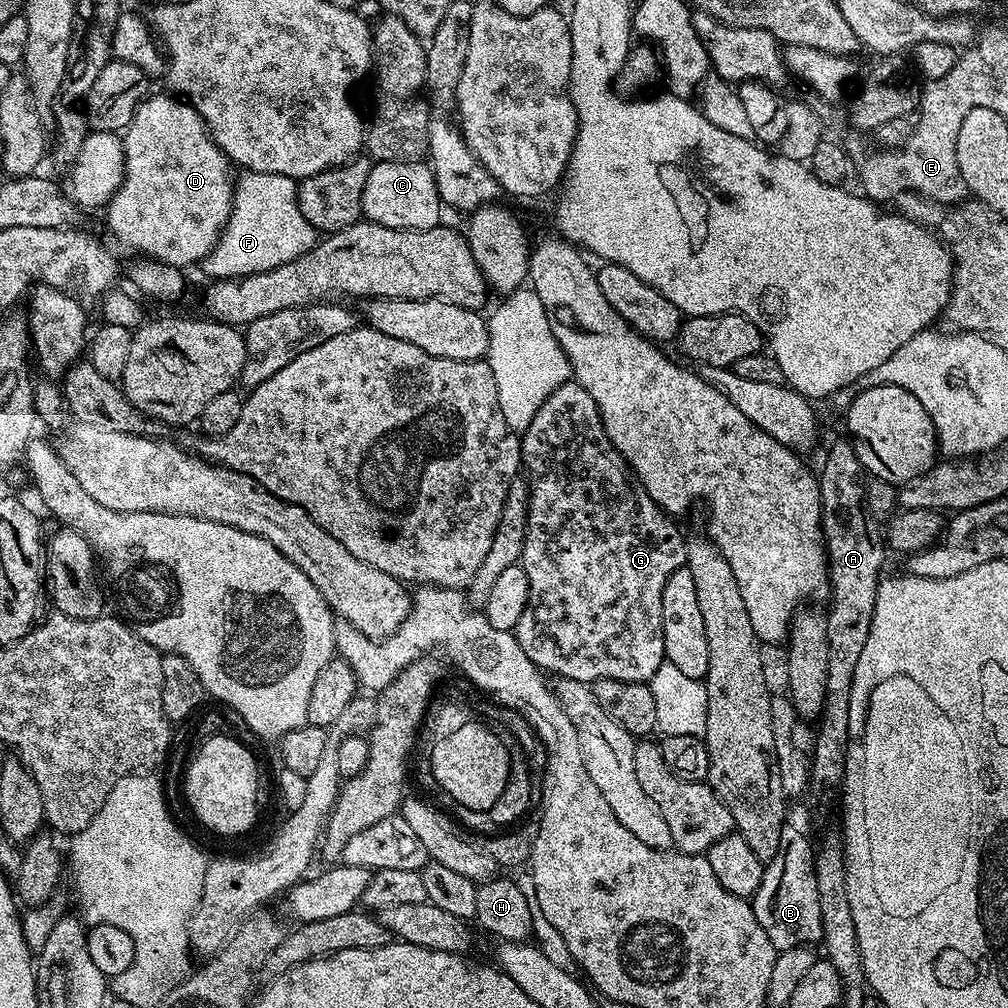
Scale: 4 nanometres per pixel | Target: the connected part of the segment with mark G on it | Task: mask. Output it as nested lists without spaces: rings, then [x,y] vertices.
[[[569,382],[558,386],[542,406],[538,406],[538,414],[534,414],[534,422],[520,436],[520,458],[523,471],[528,481],[528,525],[526,526],[526,542],[522,546],[520,565],[526,570],[526,578],[530,582],[530,594],[526,602],[526,610],[522,610],[522,618],[518,618],[514,635],[518,646],[536,664],[536,667],[547,673],[557,672],[557,677],[569,682],[591,685],[602,678],[618,678],[622,682],[651,681],[658,666],[666,663],[664,659],[664,639],[662,638],[662,590],[674,574],[674,570],[685,567],[685,537],[680,537],[676,529],[677,521],[660,509],[646,494],[640,479],[632,472],[632,468],[618,454],[614,442],[606,434],[602,426],[602,418],[594,398],[586,394],[580,384]]]

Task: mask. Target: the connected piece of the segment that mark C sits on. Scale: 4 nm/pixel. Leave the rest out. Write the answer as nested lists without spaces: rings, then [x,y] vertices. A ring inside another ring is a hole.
[[[382,160],[373,163],[366,190],[362,190],[362,216],[373,224],[398,230],[426,230],[441,223],[442,205],[431,167],[420,160]]]

